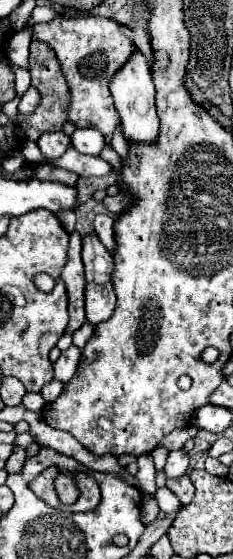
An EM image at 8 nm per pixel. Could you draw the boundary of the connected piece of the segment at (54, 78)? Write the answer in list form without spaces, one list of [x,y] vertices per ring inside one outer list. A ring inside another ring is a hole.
[[[42,41],[30,43],[30,77],[32,77],[32,85],[36,85],[42,95],[40,111],[36,111],[36,115],[30,115],[28,119],[22,119],[18,115],[18,121],[20,121],[20,127],[26,131],[26,137],[30,141],[36,141],[42,133],[60,131],[62,125],[66,123],[66,109],[68,109],[68,87],[66,87],[66,79],[60,71],[60,63],[58,63],[56,55],[52,53],[52,49]]]

